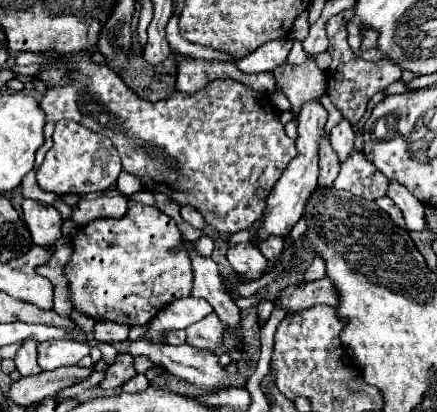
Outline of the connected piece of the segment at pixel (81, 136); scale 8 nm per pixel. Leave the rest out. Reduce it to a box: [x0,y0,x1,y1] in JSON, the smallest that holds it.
[36,120,120,194]

